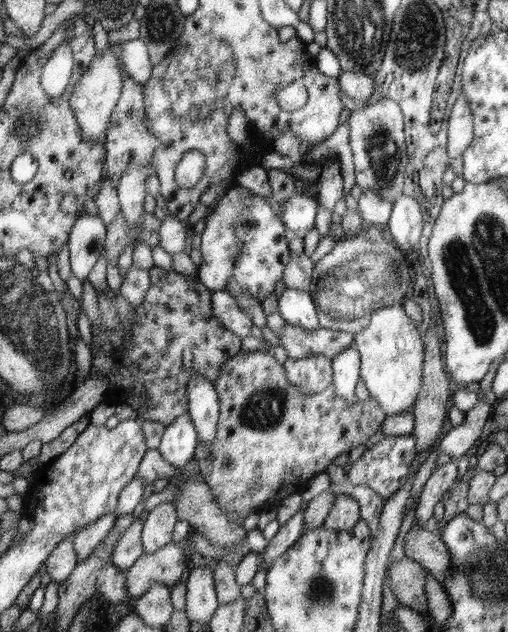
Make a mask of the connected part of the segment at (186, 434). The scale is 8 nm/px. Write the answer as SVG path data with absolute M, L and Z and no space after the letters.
M189 412L167 425L157 450L161 456L174 467L185 466L196 458L197 431L189 417Z

